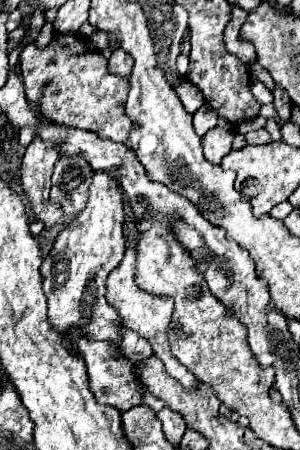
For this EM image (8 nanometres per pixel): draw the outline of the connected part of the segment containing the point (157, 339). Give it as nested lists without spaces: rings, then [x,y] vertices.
[[[127,248],[125,250],[125,256],[121,260],[121,264],[109,274],[107,278],[107,302],[109,306],[113,306],[121,316],[123,316],[123,326],[129,328],[129,330],[135,330],[139,336],[147,338],[151,348],[153,348],[153,354],[159,356],[167,368],[167,372],[179,380],[185,388],[191,388],[197,384],[195,376],[183,368],[183,364],[179,364],[179,360],[175,360],[175,356],[171,356],[171,344],[169,344],[169,324],[173,320],[173,304],[171,304],[171,298],[161,298],[161,296],[153,296],[145,290],[141,290],[137,284],[135,284],[135,248]]]

